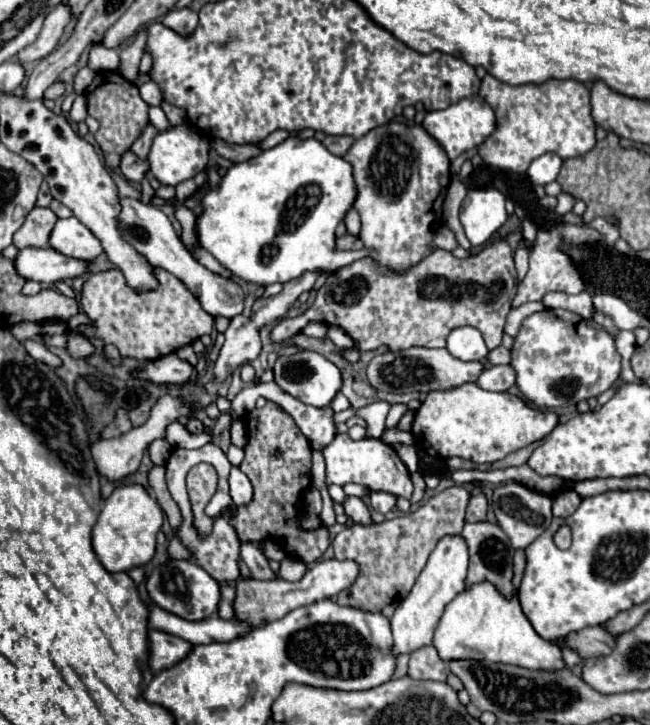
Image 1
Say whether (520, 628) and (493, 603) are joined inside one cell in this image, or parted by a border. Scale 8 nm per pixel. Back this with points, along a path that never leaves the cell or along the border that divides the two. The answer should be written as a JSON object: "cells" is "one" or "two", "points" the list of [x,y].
{"cells":"one","points":[[504,625]]}

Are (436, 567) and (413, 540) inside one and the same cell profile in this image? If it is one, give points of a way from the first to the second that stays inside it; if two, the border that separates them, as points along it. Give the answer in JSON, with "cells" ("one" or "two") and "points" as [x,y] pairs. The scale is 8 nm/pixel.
{"cells":"two","points":[[397,605],[400,605],[401,601],[405,600],[413,585],[415,585],[417,577],[425,568],[438,542],[443,537],[460,535]]}

